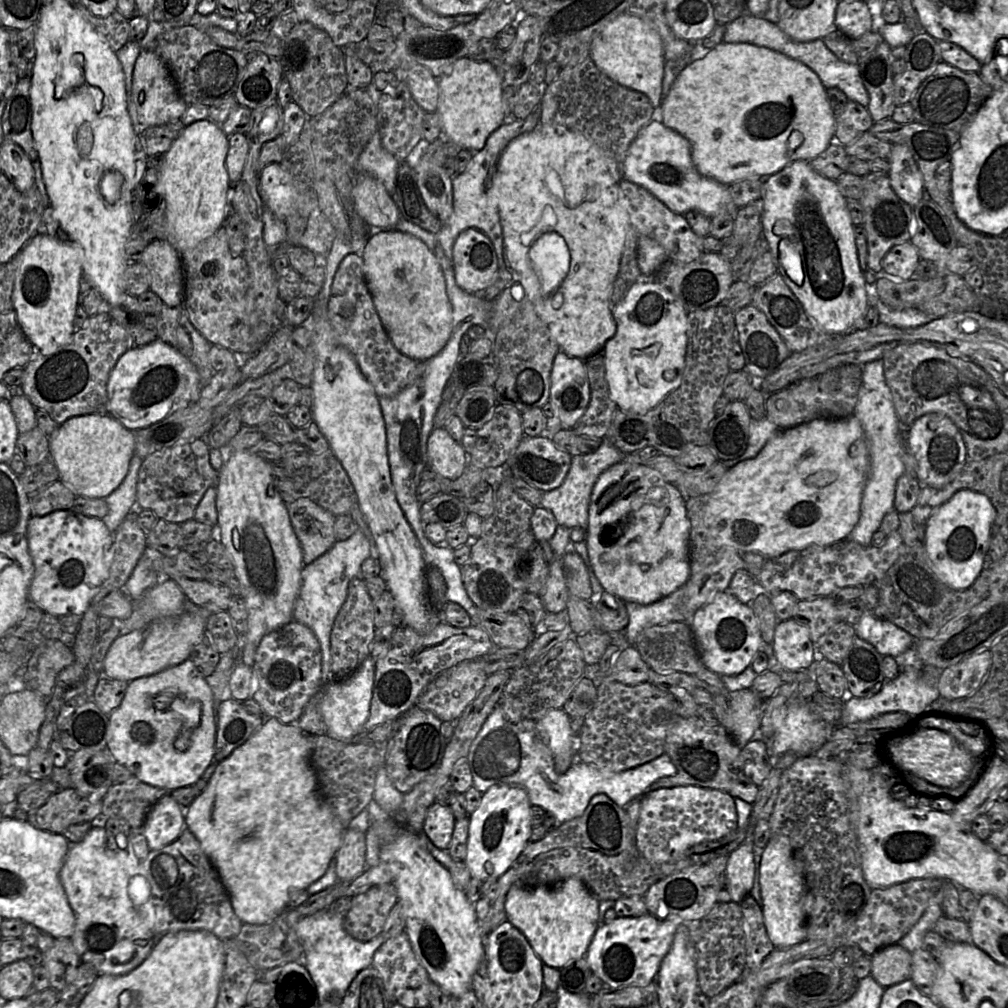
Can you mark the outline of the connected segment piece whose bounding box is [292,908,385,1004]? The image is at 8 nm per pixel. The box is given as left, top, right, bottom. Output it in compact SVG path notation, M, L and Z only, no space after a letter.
M327 908L300 919L292 927L303 946L301 962L316 985L320 1004L331 996L338 996L342 1000L352 980L361 970L372 966L376 950L385 942L380 934L366 942L354 939L344 928L344 918Z

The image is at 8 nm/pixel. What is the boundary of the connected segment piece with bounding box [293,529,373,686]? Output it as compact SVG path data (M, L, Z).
M357 529L348 539L336 541L323 555L304 565L302 583L295 603L293 619L309 627L316 635L322 655L323 686L332 681L330 636L335 618L346 600L352 579L358 577L364 560L373 555L373 543Z

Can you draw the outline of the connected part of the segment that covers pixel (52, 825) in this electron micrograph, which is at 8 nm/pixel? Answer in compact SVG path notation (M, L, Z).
M74 788L59 789L45 805L27 813L27 822L40 830L63 833L72 824L92 822L101 811L102 800L96 795L82 797Z

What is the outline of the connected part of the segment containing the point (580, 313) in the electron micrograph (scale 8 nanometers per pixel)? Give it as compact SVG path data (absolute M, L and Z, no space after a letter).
M540 105L524 119L508 119L496 129L487 139L485 146L473 152L473 157L463 173L454 175L452 182L452 213L449 219L441 224L435 234L436 245L444 251L448 258L452 258L453 244L458 234L467 229L474 228L483 232L492 242L498 262L498 270L507 268L515 270L521 277L521 285L524 287L528 299L534 305L537 315L547 325L551 335L569 356L586 360L596 353L601 353L606 342L616 333L617 326L612 315L611 293L613 284L619 276L620 260L625 244L625 239L631 228L627 202L623 192L607 167L605 159L599 148L582 135L574 135L565 127L551 127L540 124Z

